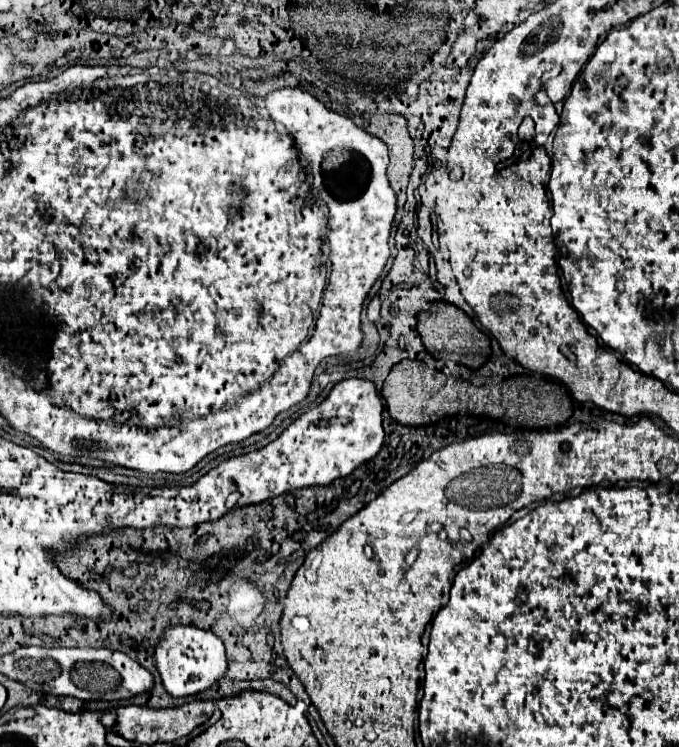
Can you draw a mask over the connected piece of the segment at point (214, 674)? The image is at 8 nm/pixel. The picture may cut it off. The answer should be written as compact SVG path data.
M176 625L176 627L164 629L154 649L154 665L160 673L164 689L172 697L194 695L212 687L224 675L228 667L224 643L214 633L194 627L194 625Z

